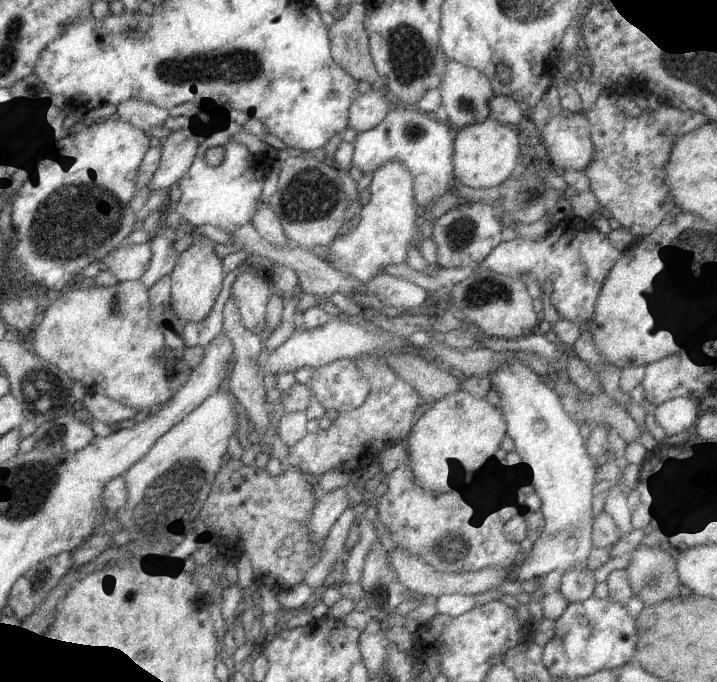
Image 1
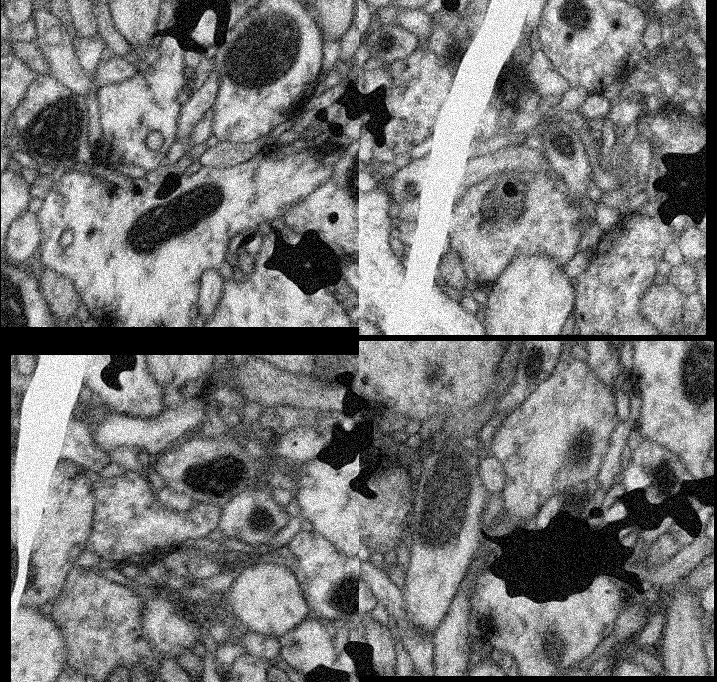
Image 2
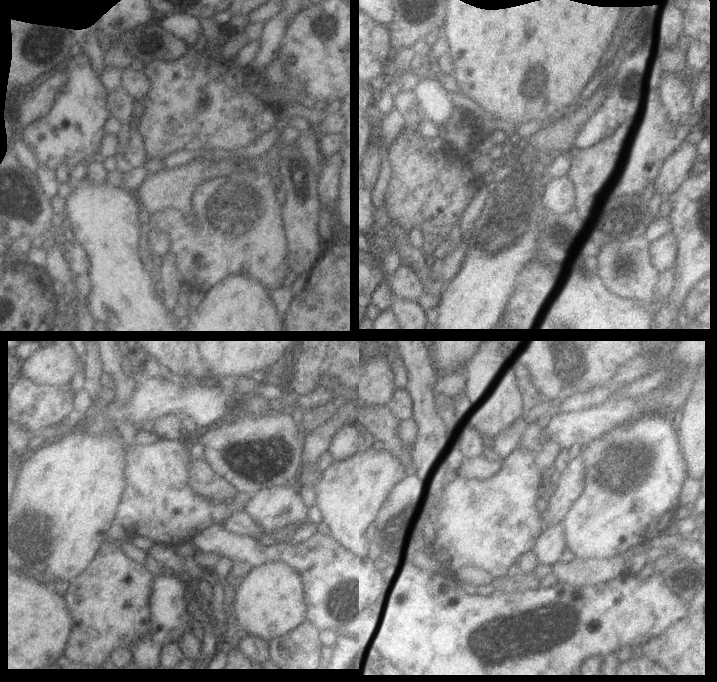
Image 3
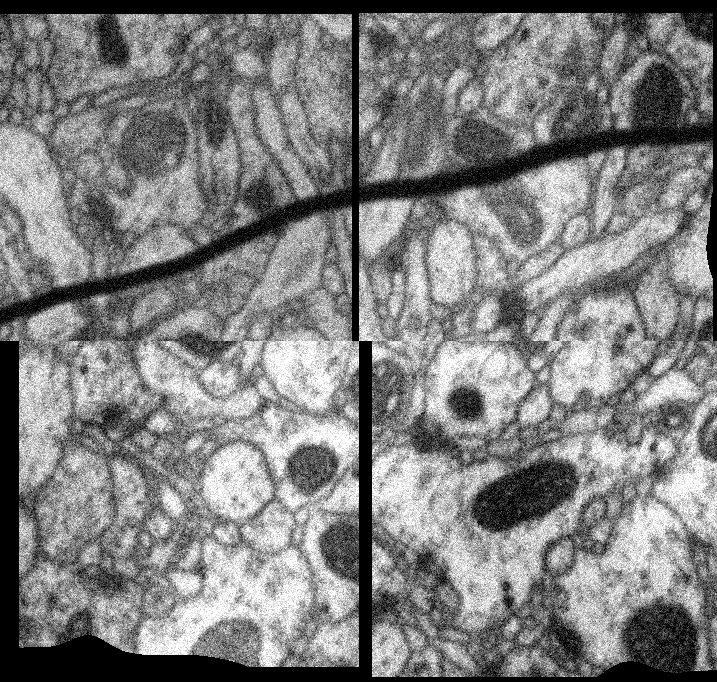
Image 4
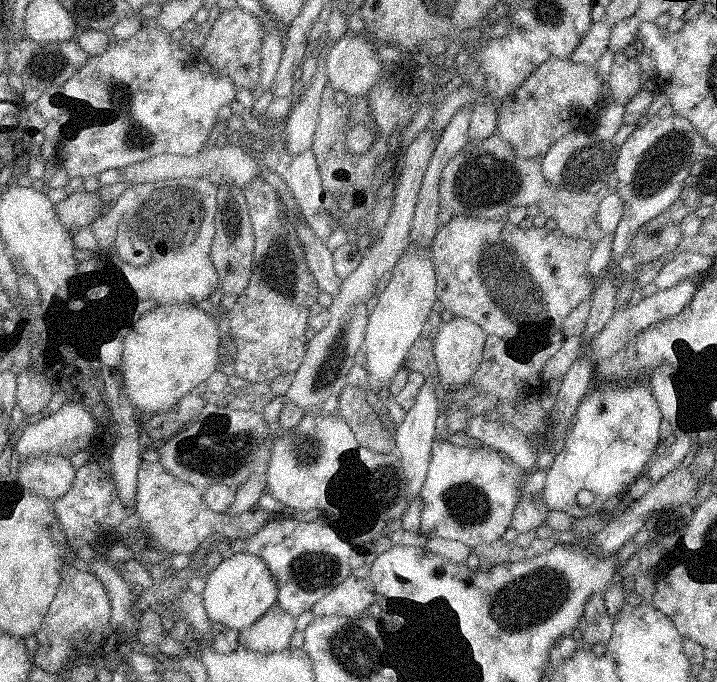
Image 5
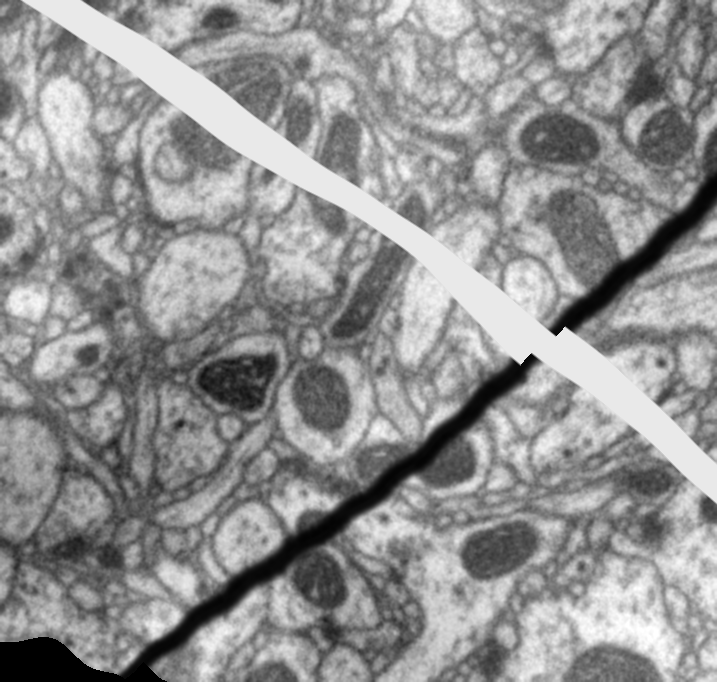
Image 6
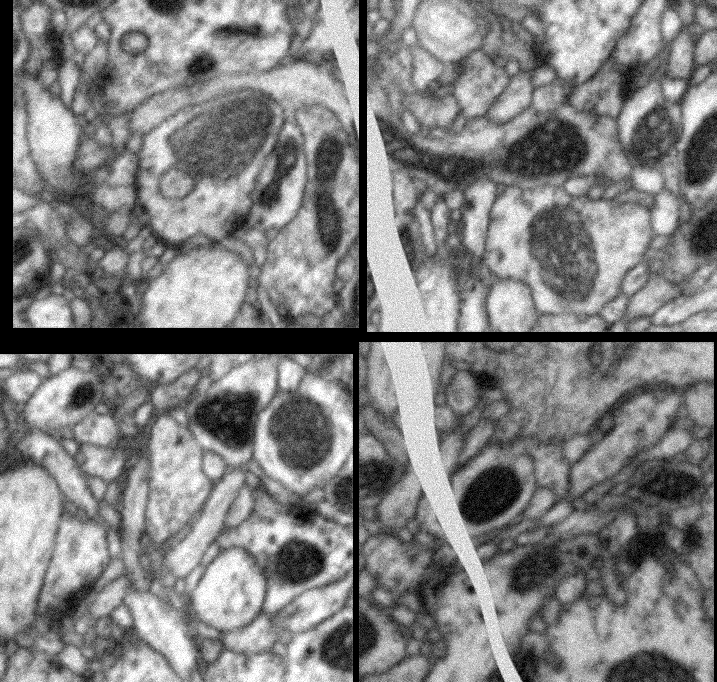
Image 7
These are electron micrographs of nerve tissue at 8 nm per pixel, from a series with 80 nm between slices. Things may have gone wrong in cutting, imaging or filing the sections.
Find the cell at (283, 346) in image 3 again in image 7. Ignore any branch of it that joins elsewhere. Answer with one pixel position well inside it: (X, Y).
(202, 290)

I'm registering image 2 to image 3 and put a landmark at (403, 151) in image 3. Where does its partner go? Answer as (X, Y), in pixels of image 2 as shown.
(669, 122)

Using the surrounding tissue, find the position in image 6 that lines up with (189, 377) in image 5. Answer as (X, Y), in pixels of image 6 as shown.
(218, 294)

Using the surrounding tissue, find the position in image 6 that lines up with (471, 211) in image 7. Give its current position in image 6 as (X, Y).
(482, 183)

